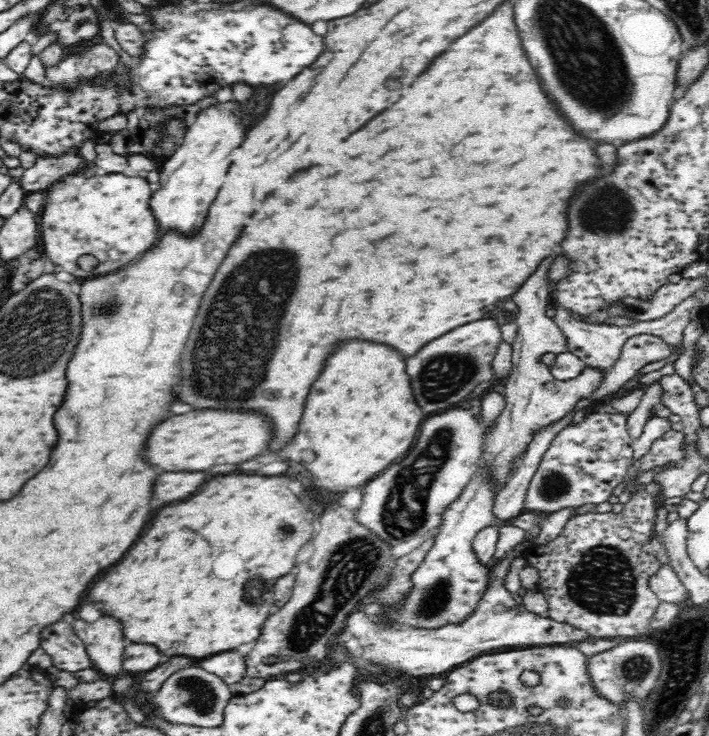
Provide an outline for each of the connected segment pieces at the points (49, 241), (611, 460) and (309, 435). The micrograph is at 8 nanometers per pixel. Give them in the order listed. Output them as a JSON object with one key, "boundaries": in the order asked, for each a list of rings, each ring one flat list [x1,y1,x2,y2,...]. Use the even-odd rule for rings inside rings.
{"boundaries":[[[66,175,64,180,54,183,44,192,43,249,52,258,56,270,66,270,80,278,116,270,154,246,158,238,158,222,150,198,152,188,142,176],[82,254,92,254,98,258,98,266,92,272,78,266,78,256]],[[590,411,584,420,571,422,557,432,550,441,547,451,543,454,538,468,533,474,531,484,526,489,523,502,524,512,552,513,562,508,584,506,606,502,612,494,616,493,621,484,627,481,628,470,633,464,632,448,633,438,627,432,627,418,620,413,604,413,602,411]],[[340,340,334,350,326,356,320,378,310,388,302,420,298,424,296,434,286,442,280,450,282,454,262,454,258,458,242,463,242,470,260,470,270,462,294,460,302,462,308,470,316,474,316,486,322,490,332,490,334,494,342,494,350,486,360,486,386,466,396,462,408,448,414,444,418,434,418,426,424,420,424,412,414,397,410,375,406,374,406,358,394,346,370,342,370,340]]]}

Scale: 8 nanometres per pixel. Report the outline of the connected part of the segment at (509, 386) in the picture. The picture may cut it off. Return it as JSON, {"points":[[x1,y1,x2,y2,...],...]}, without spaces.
{"points":[[554,256,542,260,541,266,528,278,522,288,512,298,510,306,517,313,514,322,517,324,516,340,512,342,512,370,502,382,506,406,500,414,494,428,484,434,484,454,482,460,492,465,492,475,497,480,498,490,510,478,510,462,515,454,528,446,534,437,534,430,541,426,561,420,574,411,576,404,582,400,595,399,595,392,603,385,607,372,596,366,585,366,580,374,566,380,556,379,550,372,550,366,542,361,542,356,552,352,561,353,567,350,566,337,553,318,546,315,552,307,552,287,548,280,548,270]]}

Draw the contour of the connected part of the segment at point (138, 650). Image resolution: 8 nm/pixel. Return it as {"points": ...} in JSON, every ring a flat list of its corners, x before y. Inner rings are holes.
{"points":[[132,642,124,650,123,672,132,674,144,674,151,671,155,666,168,660,168,656,162,654,156,646]]}

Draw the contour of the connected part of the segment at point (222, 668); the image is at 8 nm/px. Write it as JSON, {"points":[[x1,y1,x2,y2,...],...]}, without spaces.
{"points":[[230,649,221,653,214,653,196,661,196,666,219,676,225,683,240,682,248,672,246,655,239,649]]}

